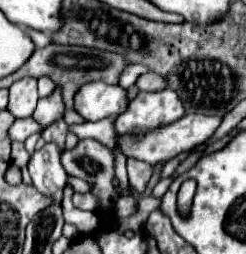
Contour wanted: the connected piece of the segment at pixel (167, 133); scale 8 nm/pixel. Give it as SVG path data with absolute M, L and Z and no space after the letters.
M184 115L180 121L174 121L172 125L154 129L154 133L146 133L146 135L118 135L118 149L122 149L122 153L126 157L134 157L140 161L146 161L150 165L156 163L166 163L172 157L192 151L194 147L206 143L214 131L220 127L222 117L210 117L210 115Z

